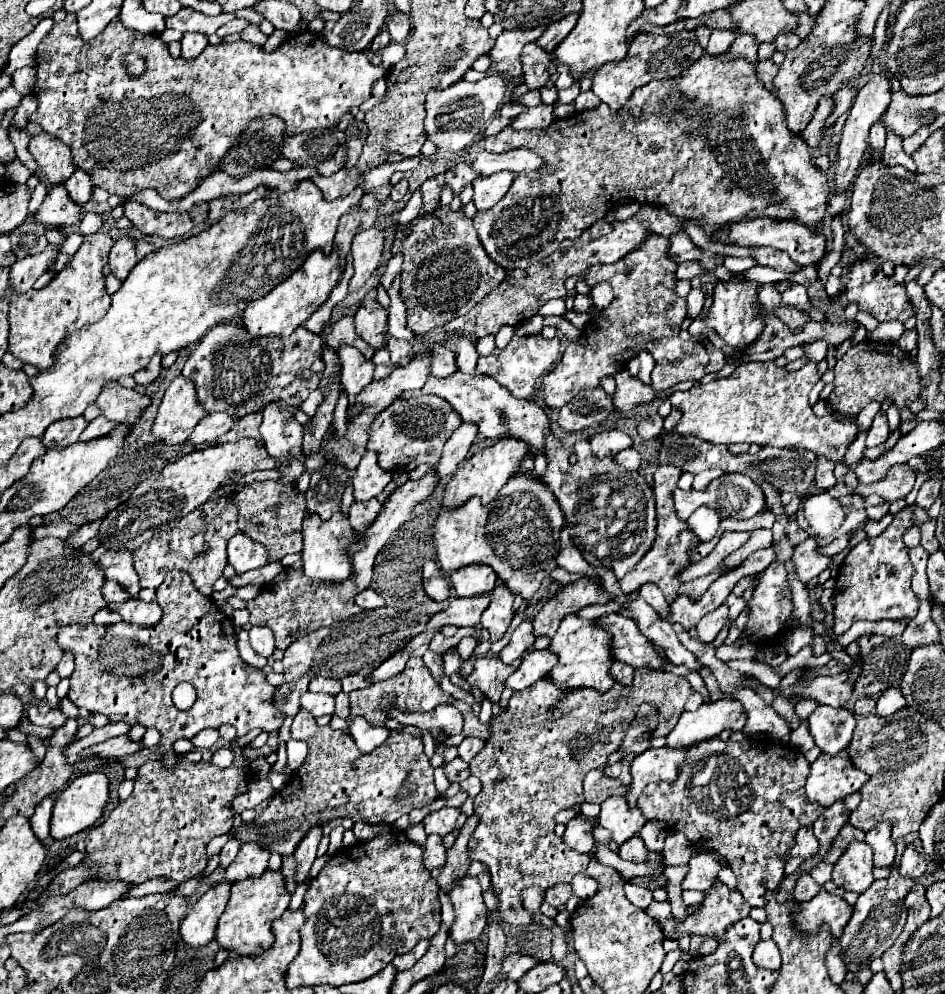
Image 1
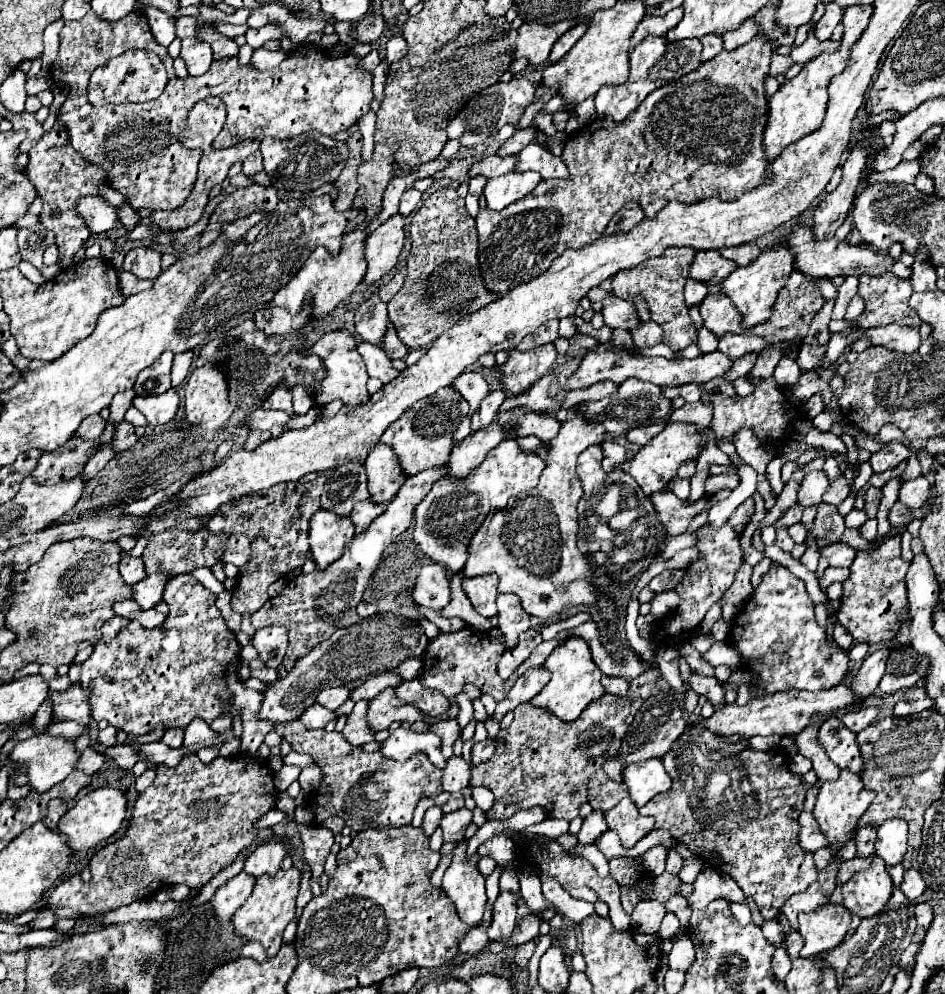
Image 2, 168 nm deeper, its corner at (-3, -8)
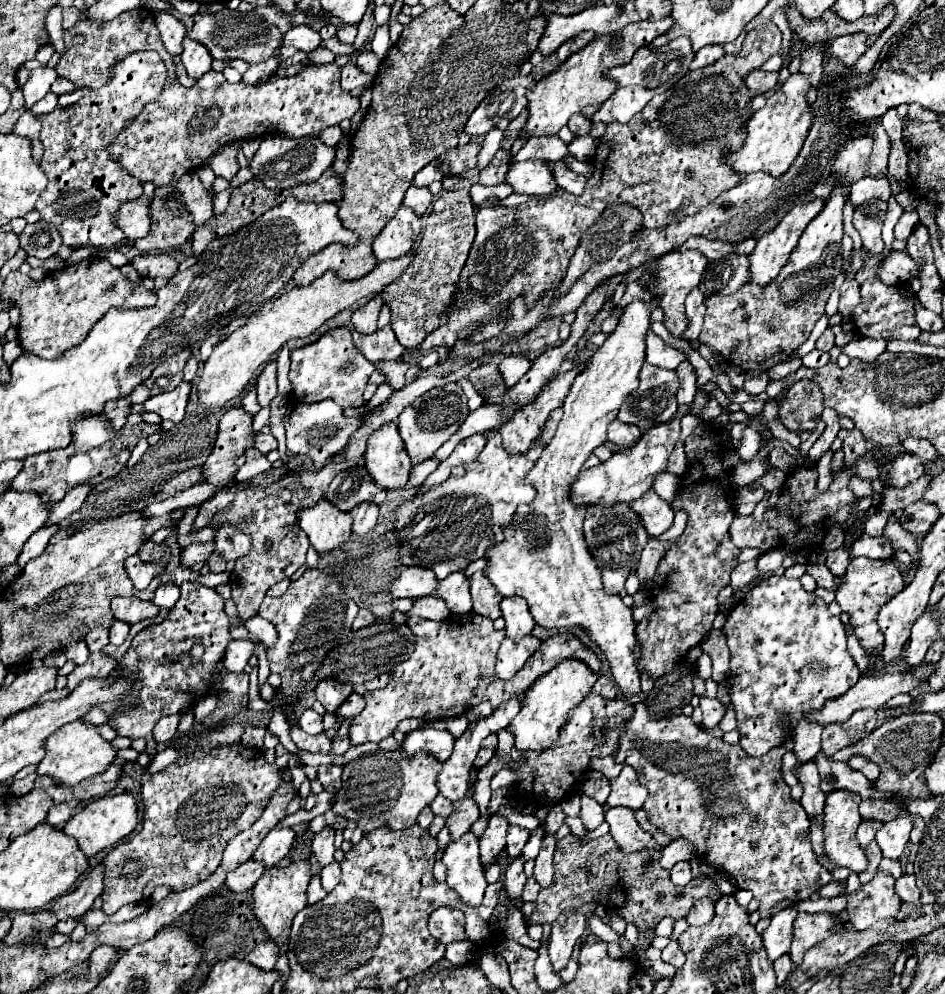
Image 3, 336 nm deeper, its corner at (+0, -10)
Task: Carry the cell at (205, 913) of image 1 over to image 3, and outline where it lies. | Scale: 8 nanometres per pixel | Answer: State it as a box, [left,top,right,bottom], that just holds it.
[225,860,265,892]

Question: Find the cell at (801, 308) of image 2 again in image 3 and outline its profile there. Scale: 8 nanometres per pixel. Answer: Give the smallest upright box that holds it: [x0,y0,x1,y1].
[699,184,847,372]

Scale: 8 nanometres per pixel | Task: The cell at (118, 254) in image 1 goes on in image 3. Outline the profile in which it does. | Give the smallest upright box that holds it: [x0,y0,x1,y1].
[131,254,179,280]

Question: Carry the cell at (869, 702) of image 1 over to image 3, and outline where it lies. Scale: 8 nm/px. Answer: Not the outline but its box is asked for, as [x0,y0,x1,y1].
[821,708,877,756]

